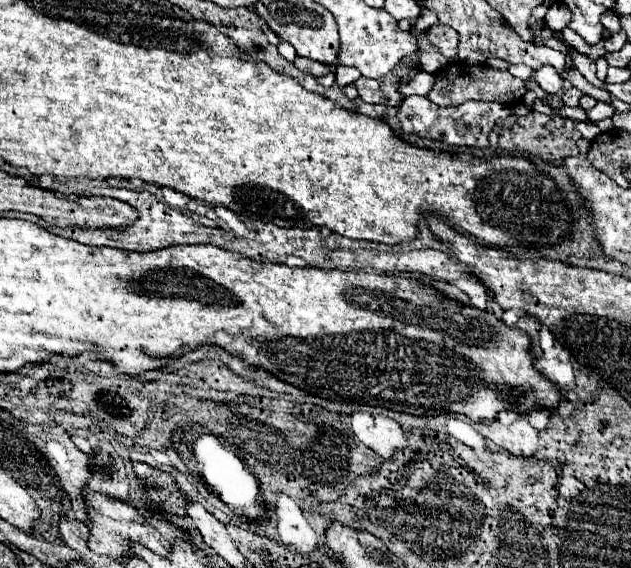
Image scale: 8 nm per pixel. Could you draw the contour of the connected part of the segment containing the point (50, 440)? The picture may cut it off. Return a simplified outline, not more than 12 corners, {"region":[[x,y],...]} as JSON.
{"region":[[22,423],[64,485],[74,515],[86,521],[82,489],[88,457],[58,425]]}

